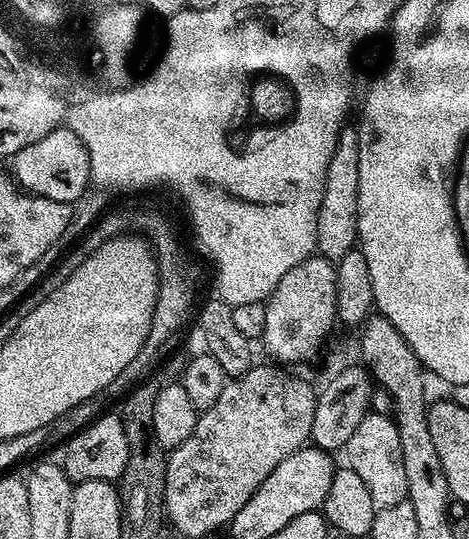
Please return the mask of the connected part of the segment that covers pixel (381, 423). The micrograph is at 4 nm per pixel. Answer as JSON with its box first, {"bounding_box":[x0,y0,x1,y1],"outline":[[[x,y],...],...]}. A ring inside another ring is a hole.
{"bounding_box":[342,411,408,510],"outline":[[[369,411],[367,416],[358,422],[358,430],[350,434],[344,444],[342,455],[346,459],[346,467],[354,470],[362,483],[370,489],[370,499],[377,510],[398,506],[398,502],[408,499],[406,486],[406,466],[402,463],[402,442],[398,438],[396,421],[391,415],[383,412]]]}

